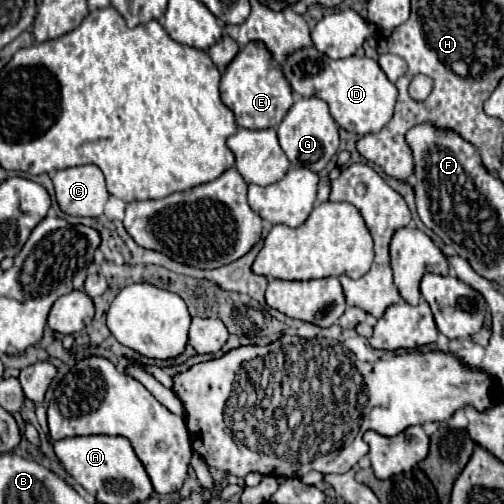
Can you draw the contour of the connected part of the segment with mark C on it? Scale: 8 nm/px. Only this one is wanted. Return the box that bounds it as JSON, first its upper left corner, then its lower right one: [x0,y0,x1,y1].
[55,166,109,216]

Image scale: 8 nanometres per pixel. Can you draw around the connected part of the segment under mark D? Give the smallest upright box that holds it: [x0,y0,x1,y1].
[281,46,397,136]

